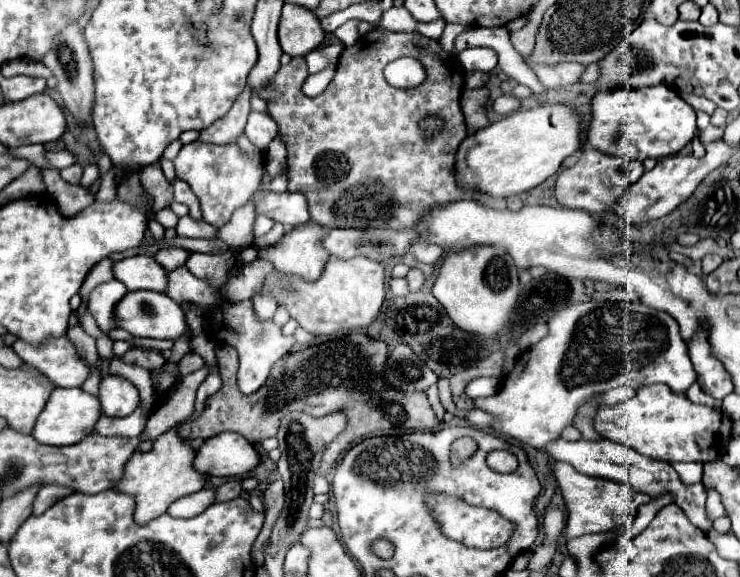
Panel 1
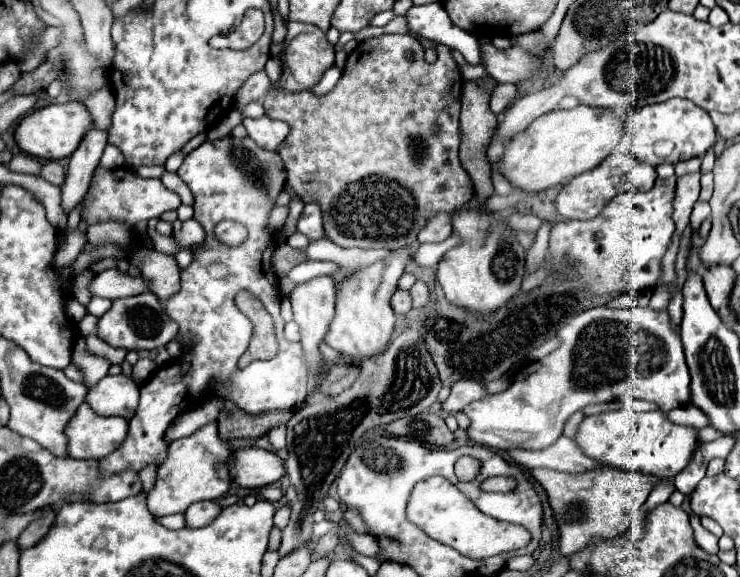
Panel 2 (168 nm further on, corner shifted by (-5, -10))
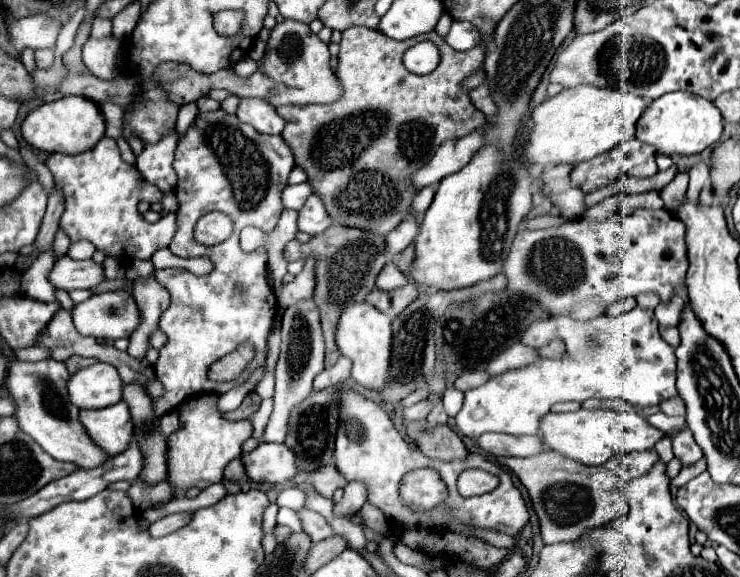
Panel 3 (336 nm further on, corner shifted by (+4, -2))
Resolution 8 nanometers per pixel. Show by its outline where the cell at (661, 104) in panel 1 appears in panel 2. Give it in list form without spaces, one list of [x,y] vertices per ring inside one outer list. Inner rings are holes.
[[[672,98],[660,104],[636,106],[634,114],[622,112],[620,118],[624,122],[626,136],[618,144],[618,152],[630,154],[650,166],[660,166],[664,162],[678,164],[682,160],[704,156],[704,152],[714,144],[716,136],[716,128],[708,112],[682,98]]]

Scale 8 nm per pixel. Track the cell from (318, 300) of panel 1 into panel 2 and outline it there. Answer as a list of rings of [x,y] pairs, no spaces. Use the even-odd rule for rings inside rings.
[[[400,248],[390,258],[384,258],[380,262],[374,262],[368,268],[356,270],[354,274],[346,276],[338,284],[336,292],[336,316],[328,328],[328,334],[324,342],[332,346],[334,350],[352,356],[354,360],[364,360],[370,356],[380,354],[392,336],[394,330],[394,310],[390,306],[390,298],[396,292],[398,278],[404,274],[404,268],[408,264],[410,250]]]

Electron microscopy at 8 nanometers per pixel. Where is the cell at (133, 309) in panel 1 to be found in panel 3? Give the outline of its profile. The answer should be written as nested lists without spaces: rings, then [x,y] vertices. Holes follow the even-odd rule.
[[[115,290],[91,296],[71,310],[77,332],[93,338],[123,338],[137,328],[139,312],[127,290]]]

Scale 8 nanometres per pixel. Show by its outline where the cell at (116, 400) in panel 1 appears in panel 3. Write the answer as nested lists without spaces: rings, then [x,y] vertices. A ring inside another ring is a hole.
[[[97,362],[89,368],[75,372],[67,384],[69,400],[77,408],[87,410],[97,410],[121,402],[121,390],[123,382],[117,370],[105,362]]]

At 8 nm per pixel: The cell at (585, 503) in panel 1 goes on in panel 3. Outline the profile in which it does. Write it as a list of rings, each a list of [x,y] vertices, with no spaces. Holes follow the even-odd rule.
[[[549,450],[529,458],[497,458],[497,462],[507,466],[527,488],[533,510],[539,516],[545,544],[579,540],[581,532],[627,516],[629,504],[625,500],[625,484],[649,472],[649,466],[657,460],[659,454],[655,450],[613,456],[603,466],[585,466],[575,460],[563,460],[563,456]]]

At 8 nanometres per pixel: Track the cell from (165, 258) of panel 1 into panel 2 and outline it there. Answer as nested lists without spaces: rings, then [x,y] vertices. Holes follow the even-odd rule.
[[[140,248],[134,252],[132,262],[140,266],[144,278],[150,280],[150,292],[160,296],[162,302],[180,288],[180,268],[174,256]]]

